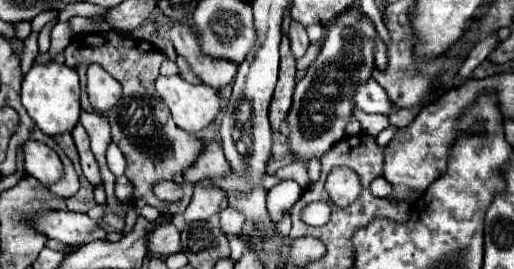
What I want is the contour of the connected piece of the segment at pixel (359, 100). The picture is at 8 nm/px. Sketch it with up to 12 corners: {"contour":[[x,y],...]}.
{"contour":[[372,77],[358,85],[354,103],[366,113],[390,115],[394,105]]}

